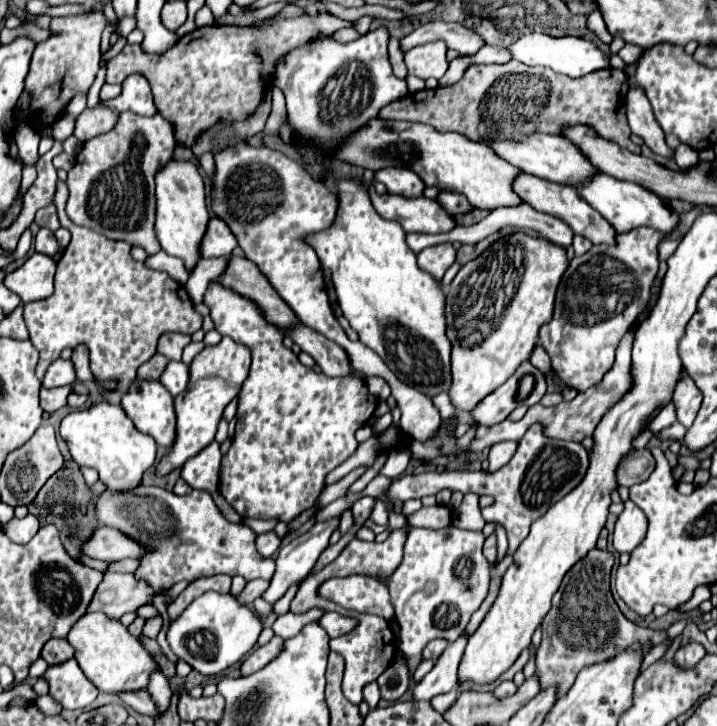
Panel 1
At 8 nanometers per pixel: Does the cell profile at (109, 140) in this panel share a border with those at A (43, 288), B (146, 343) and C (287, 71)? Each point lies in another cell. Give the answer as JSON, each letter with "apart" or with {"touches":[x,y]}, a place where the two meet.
{"A":"apart","B":{"touches":[86,226]},"C":"apart"}

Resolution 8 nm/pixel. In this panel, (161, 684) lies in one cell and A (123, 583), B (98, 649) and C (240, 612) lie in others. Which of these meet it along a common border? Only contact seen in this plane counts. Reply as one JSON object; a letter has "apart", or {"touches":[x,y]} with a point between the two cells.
{"A":"apart","B":{"touches":[150,678]},"C":"apart"}

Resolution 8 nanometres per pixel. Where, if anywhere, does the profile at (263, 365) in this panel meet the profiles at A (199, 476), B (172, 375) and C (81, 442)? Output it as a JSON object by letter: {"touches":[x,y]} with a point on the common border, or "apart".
{"A":{"touches":[219,473]},"B":"apart","C":"apart"}

